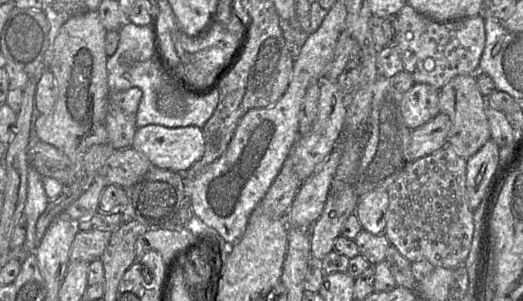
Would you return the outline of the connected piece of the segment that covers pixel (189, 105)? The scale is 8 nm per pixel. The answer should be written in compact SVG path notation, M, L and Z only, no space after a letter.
M126 22L118 33L116 51L106 63L107 85L110 93L140 89L142 95L136 115L137 128L160 125L167 128L195 126L202 129L217 107L218 90L207 96L197 97L184 92L168 79L153 57L151 32L147 25L137 26Z

